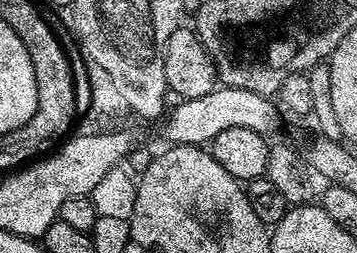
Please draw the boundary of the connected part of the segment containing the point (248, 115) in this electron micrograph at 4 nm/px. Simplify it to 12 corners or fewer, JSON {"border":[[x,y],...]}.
{"border":[[218,87],[168,110],[173,145],[211,143],[227,127],[272,135],[278,106]]}

